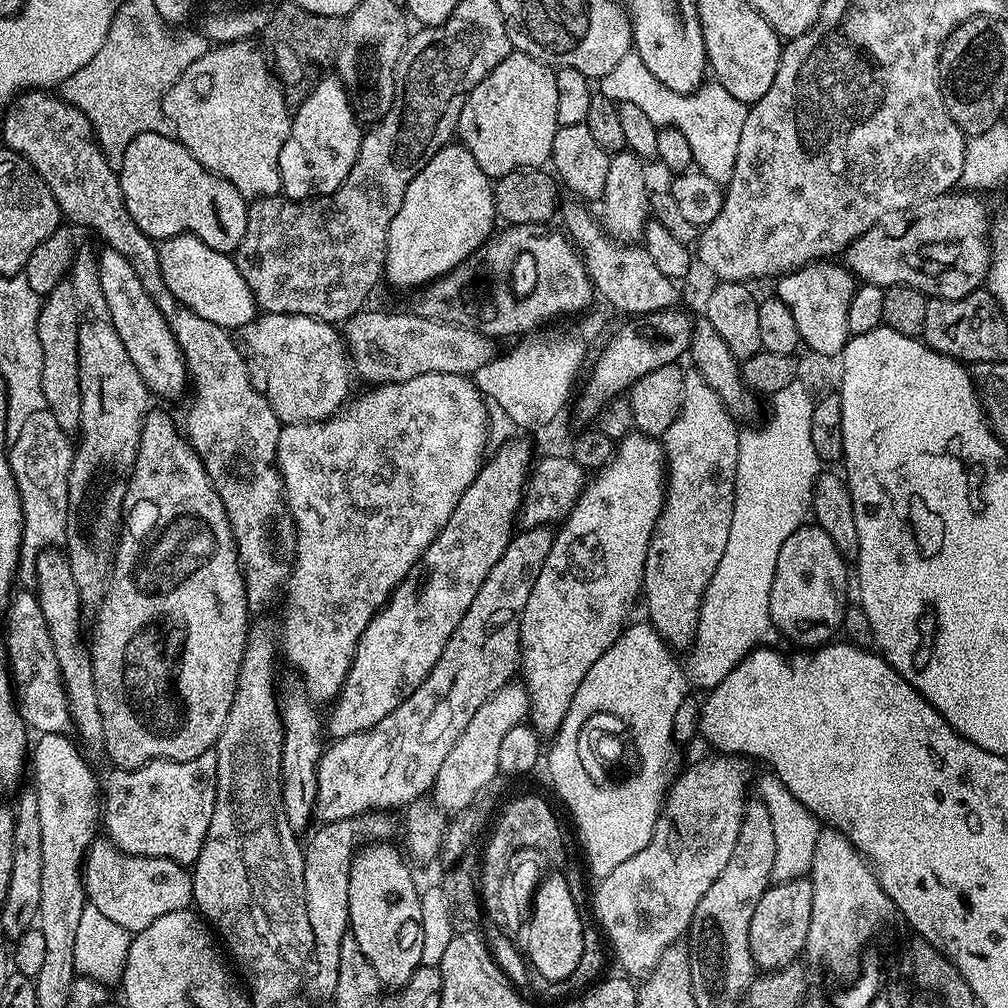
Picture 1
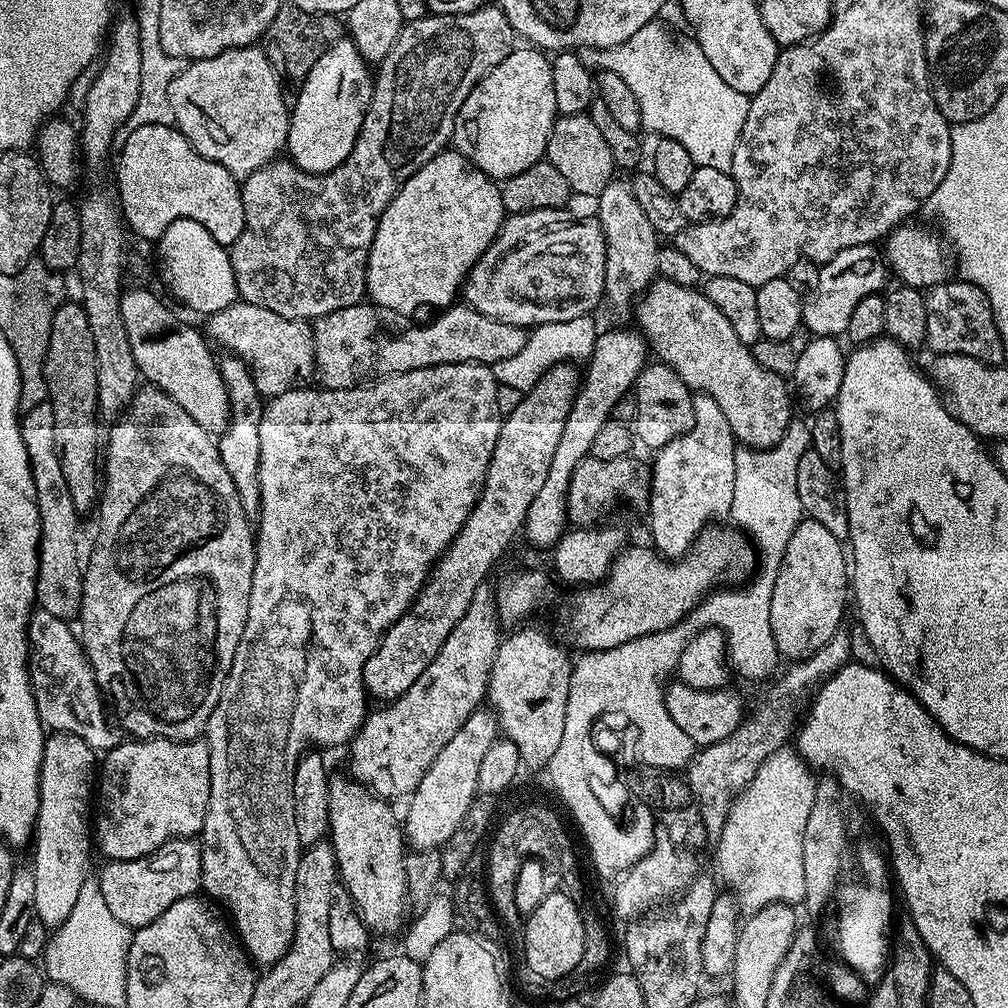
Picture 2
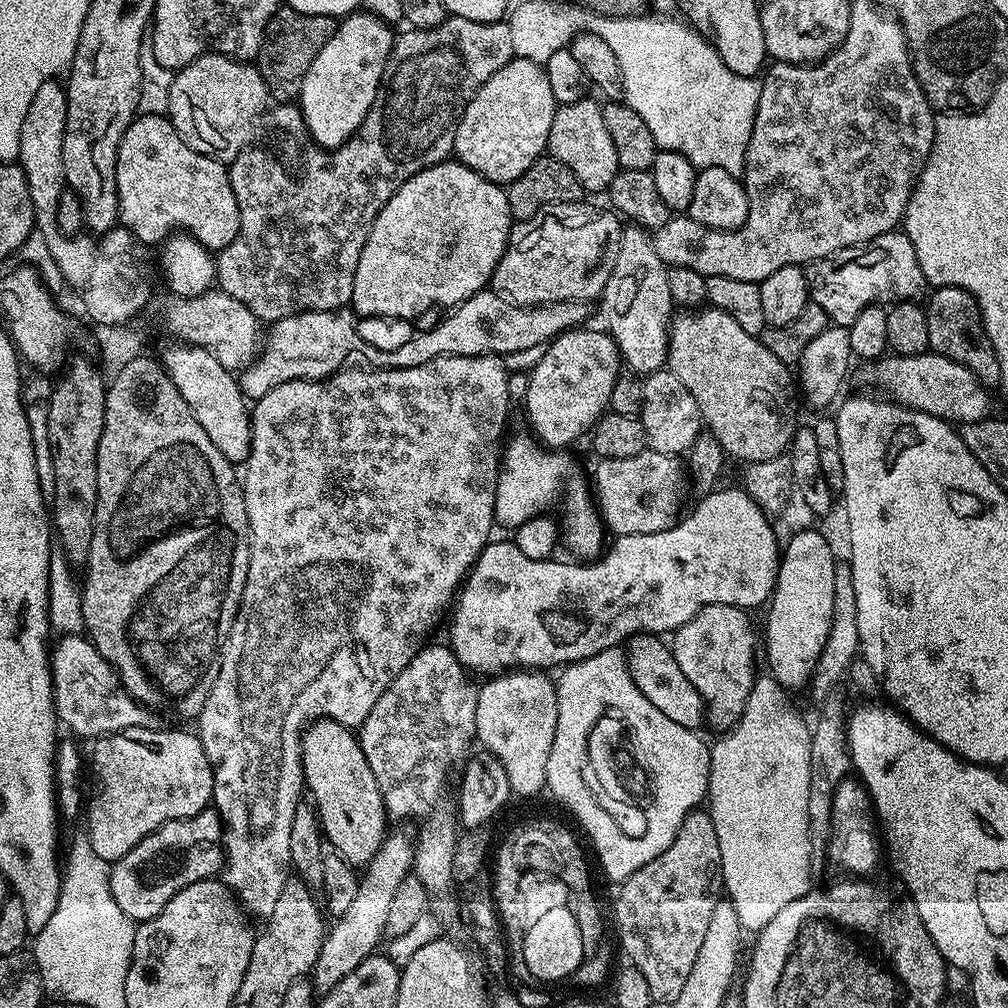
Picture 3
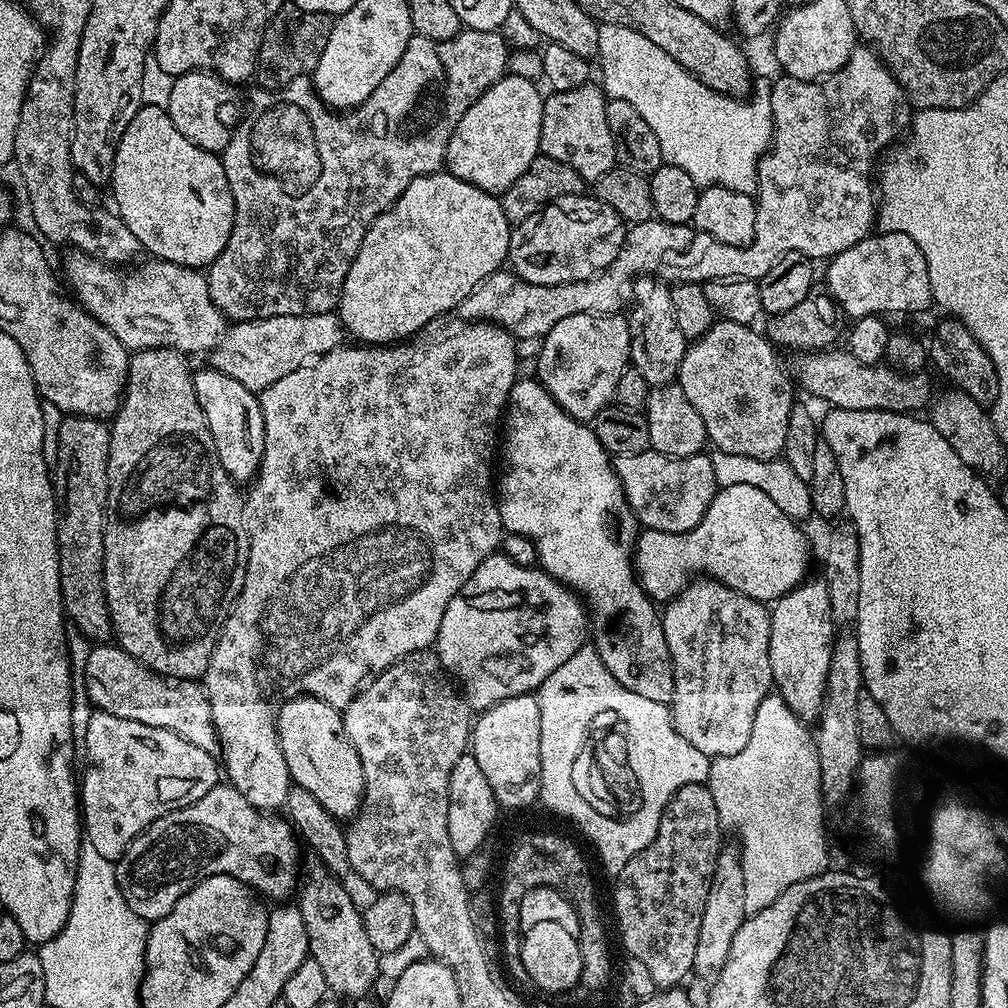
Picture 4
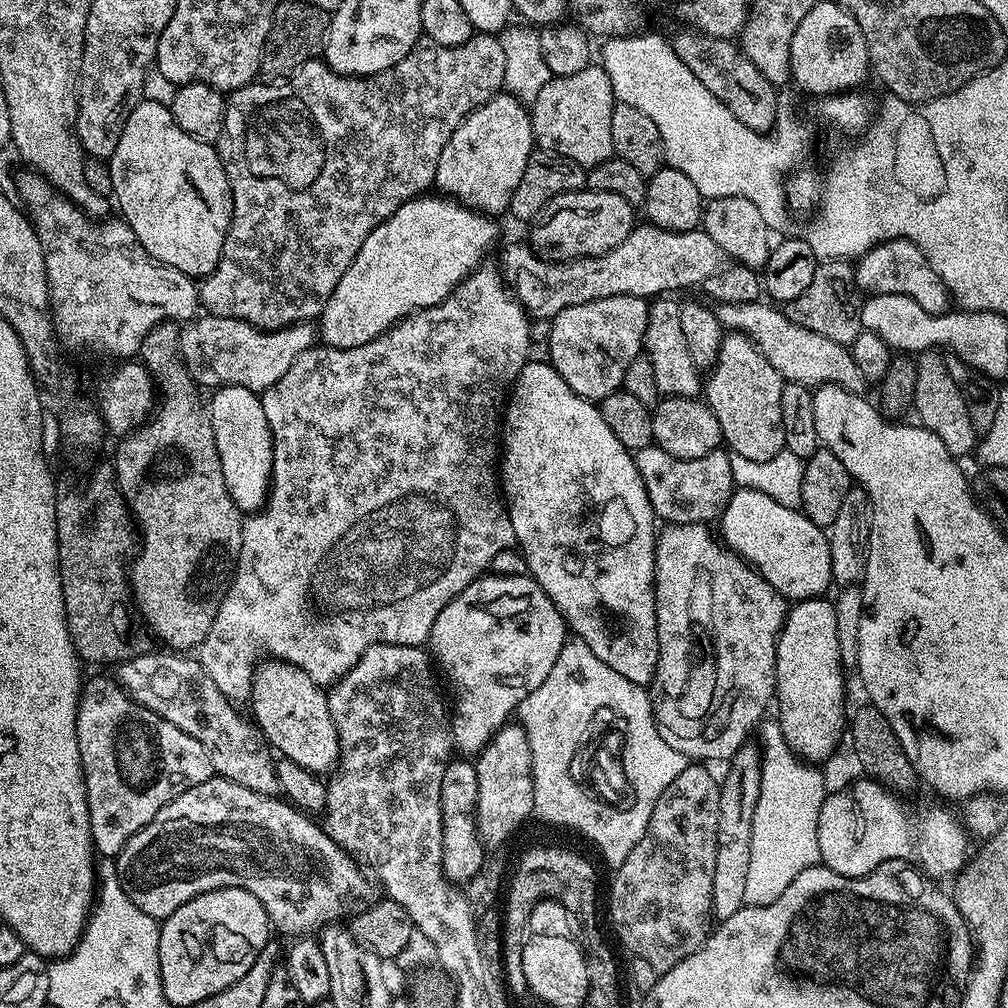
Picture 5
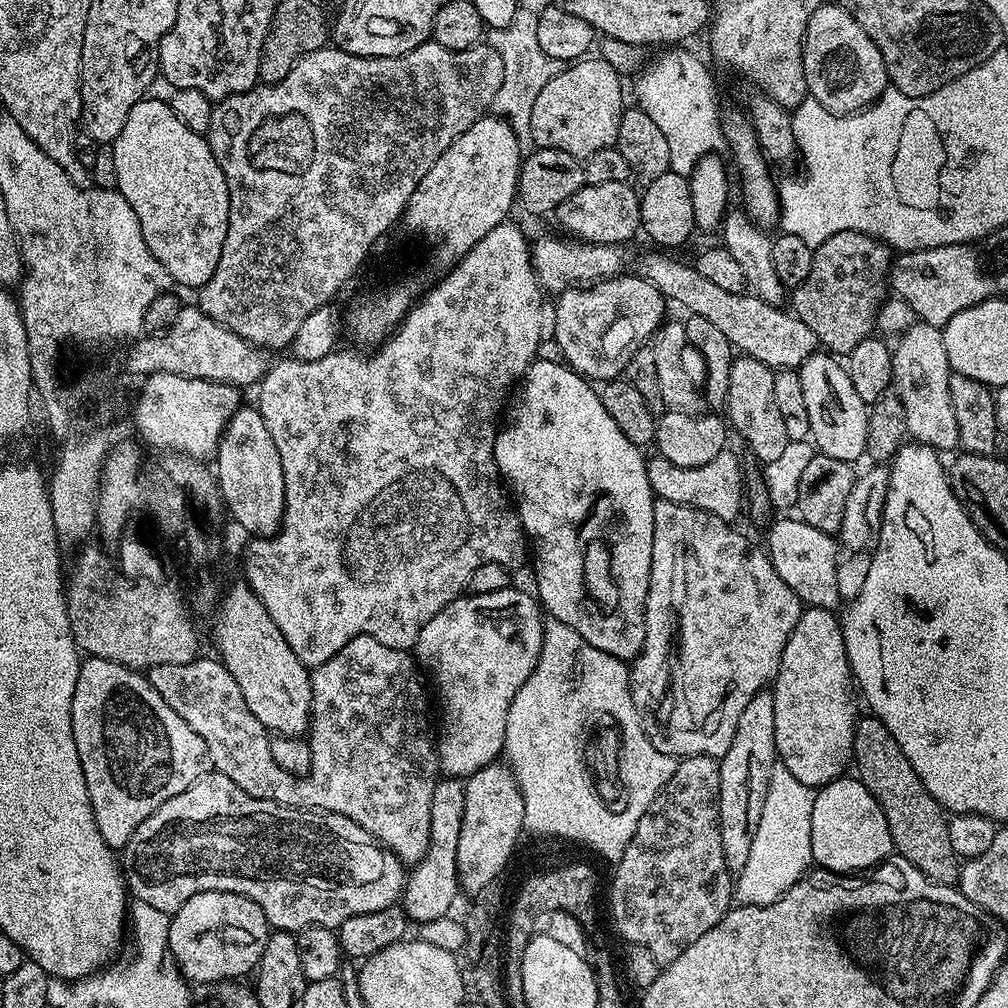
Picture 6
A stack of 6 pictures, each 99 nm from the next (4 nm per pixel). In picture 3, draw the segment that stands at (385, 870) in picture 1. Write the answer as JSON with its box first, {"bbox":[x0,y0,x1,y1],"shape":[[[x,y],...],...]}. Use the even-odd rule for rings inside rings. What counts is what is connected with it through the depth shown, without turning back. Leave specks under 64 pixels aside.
{"bbox":[300,720,390,866],"shape":[[[314,720],[301,735],[300,761],[304,767],[304,782],[307,791],[312,791],[314,796],[312,798],[320,814],[320,827],[327,843],[339,852],[347,864],[367,866],[384,842],[390,828],[390,817],[384,811],[384,796],[374,778],[374,770],[370,770],[370,762],[366,762],[366,754],[362,754],[357,733],[333,720]]]}

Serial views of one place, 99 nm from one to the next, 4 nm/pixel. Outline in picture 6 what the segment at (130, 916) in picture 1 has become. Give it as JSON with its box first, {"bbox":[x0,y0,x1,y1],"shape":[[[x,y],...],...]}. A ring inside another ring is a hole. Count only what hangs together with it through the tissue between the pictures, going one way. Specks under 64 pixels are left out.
{"bbox":[122,770,406,934],"shape":[[[215,770],[202,774],[202,778],[198,778],[190,786],[186,786],[186,790],[182,790],[182,794],[174,794],[174,798],[170,798],[170,802],[158,806],[158,810],[154,810],[154,814],[150,814],[150,818],[146,818],[146,822],[142,822],[142,826],[138,826],[138,830],[134,830],[134,834],[122,849],[122,871],[127,891],[135,899],[146,902],[157,910],[169,914],[177,912],[187,900],[194,898],[194,894],[199,892],[233,892],[253,900],[262,910],[262,914],[266,914],[268,923],[273,929],[293,934],[310,926],[326,926],[336,930],[339,929],[342,922],[346,922],[346,918],[354,918],[354,914],[370,914],[374,910],[386,910],[393,907],[401,899],[406,879],[405,865],[401,864],[393,852],[385,848],[383,844],[379,844],[370,833],[362,830],[362,826],[358,826],[358,822],[350,822],[350,818],[346,818],[342,814],[301,810],[299,807],[287,808],[269,800],[254,798],[250,794],[246,794],[246,790],[242,790],[242,786],[230,782],[230,778],[226,778],[226,774]]]}

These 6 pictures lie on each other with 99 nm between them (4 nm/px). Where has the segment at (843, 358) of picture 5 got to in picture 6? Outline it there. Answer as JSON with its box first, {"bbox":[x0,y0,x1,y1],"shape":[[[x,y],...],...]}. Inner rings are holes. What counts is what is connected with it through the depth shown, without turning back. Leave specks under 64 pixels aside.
{"bbox":[638,252,818,369],"shape":[[[653,252],[645,254],[638,264],[638,275],[649,280],[657,288],[665,301],[685,308],[685,313],[708,319],[717,330],[722,330],[737,353],[753,356],[767,368],[799,369],[817,351],[818,345],[814,330],[806,326],[791,311],[783,307],[767,304],[751,294],[730,294],[730,290],[721,290],[715,282],[702,278],[691,263],[682,264],[678,260],[670,260],[669,255]]]}

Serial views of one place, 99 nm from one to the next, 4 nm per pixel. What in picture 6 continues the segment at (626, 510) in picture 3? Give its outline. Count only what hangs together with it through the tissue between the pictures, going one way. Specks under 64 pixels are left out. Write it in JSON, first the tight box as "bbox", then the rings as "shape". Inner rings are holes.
{"bbox":[647,450,745,522],"shape":[[[731,450],[717,454],[703,466],[674,466],[664,456],[653,455],[647,461],[648,477],[652,487],[653,497],[674,502],[678,506],[690,506],[702,510],[706,514],[714,514],[714,518],[722,518],[736,522],[740,512],[742,516],[742,501],[745,499],[744,481],[742,479],[742,463]]]}

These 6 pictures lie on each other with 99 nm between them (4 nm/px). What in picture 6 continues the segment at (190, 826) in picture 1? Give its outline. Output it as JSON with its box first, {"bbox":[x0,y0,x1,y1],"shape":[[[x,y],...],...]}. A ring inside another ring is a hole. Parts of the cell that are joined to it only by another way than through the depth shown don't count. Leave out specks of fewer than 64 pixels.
{"bbox":[72,656,212,850],"shape":[[[89,656],[81,659],[78,682],[72,695],[72,733],[86,778],[86,790],[90,794],[90,806],[94,810],[94,822],[98,822],[98,834],[106,838],[106,846],[113,850],[124,849],[134,830],[138,830],[158,806],[170,802],[174,794],[182,794],[186,786],[202,778],[212,762],[206,742],[202,742],[202,738],[198,738],[166,702],[162,702],[162,694],[154,690],[143,671],[106,658]]]}

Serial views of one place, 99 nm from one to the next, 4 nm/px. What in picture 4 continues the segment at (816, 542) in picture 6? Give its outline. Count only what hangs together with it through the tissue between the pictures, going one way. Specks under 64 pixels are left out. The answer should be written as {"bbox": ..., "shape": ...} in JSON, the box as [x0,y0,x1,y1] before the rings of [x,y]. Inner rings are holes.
{"bbox":[634,486,809,602],"shape":[[[726,486],[717,491],[702,522],[698,522],[698,526],[694,526],[688,532],[663,532],[650,528],[637,535],[634,553],[636,578],[644,587],[648,599],[653,602],[676,599],[680,591],[688,587],[693,574],[703,574],[728,588],[745,592],[755,600],[775,602],[799,584],[803,584],[809,575],[808,540],[800,528],[803,527],[786,514],[782,514],[782,510],[774,506],[774,501],[755,486]]]}

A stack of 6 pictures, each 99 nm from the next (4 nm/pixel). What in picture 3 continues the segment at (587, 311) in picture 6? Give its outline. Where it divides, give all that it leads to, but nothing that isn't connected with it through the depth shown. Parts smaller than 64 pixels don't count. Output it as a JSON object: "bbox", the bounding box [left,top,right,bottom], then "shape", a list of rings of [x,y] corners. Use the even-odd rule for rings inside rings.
{"bbox":[522,326,622,450],"shape":[[[577,326],[569,331],[561,332],[545,347],[541,360],[528,372],[529,390],[522,401],[522,408],[528,411],[528,420],[532,423],[535,439],[541,445],[552,450],[560,450],[571,440],[587,433],[596,421],[609,411],[610,394],[614,390],[616,377],[621,375],[622,361],[620,351],[608,335],[607,331],[589,326]]]}

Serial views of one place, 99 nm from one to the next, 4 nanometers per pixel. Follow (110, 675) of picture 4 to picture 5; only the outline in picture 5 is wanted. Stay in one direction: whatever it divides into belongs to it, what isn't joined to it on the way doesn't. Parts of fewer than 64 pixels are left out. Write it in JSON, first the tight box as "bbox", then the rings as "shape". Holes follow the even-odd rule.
{"bbox":[114,650,280,796],"shape":[[[149,650],[143,652],[141,656],[119,661],[117,668],[120,669],[114,673],[114,676],[120,687],[128,693],[135,704],[141,704],[146,710],[166,718],[166,722],[174,722],[174,726],[178,726],[178,730],[190,734],[190,738],[198,738],[198,742],[202,742],[202,746],[206,746],[206,754],[210,754],[212,771],[215,775],[238,782],[263,796],[276,796],[280,792],[280,783],[276,777],[274,756],[267,747],[260,748],[262,740],[257,729],[249,723],[246,716],[246,721],[244,721],[243,714],[236,709],[239,707],[233,701],[228,700],[226,694],[222,694],[218,690],[218,686],[214,686],[214,678],[210,678],[210,674],[206,674],[199,659],[192,657],[191,660],[191,655],[177,654],[172,650],[159,651]]]}

